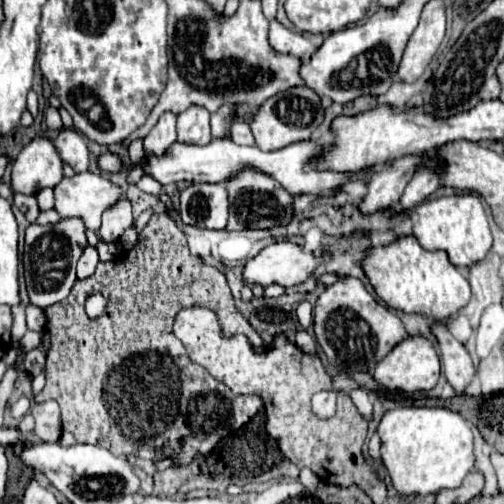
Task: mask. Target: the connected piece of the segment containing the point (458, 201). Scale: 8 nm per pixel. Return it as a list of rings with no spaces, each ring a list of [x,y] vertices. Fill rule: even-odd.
[[[473,193],[425,201],[413,211],[411,221],[413,221],[413,235],[419,239],[421,247],[427,251],[439,251],[439,249],[447,251],[455,267],[471,267],[483,261],[493,245],[485,209],[481,205],[481,199]]]

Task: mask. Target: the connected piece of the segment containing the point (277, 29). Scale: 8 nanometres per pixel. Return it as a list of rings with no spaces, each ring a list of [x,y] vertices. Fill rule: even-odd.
[[[275,19],[271,21],[271,27],[269,27],[269,43],[271,43],[271,47],[275,51],[287,53],[287,55],[295,55],[301,61],[309,61],[315,55],[315,51],[317,51],[317,47],[309,39],[305,39],[303,35],[295,33],[295,31],[285,29]]]

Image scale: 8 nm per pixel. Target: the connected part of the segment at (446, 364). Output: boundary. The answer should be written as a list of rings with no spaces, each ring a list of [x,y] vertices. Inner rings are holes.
[[[431,323],[431,331],[441,349],[441,361],[447,381],[455,391],[463,391],[475,375],[475,367],[467,349],[445,329],[443,323]]]

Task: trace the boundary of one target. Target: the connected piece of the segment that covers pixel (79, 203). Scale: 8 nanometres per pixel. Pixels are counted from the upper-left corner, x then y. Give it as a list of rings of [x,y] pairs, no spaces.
[[[91,171],[63,177],[55,187],[55,211],[61,217],[81,217],[91,231],[101,227],[101,213],[119,199],[123,199],[121,187]]]

